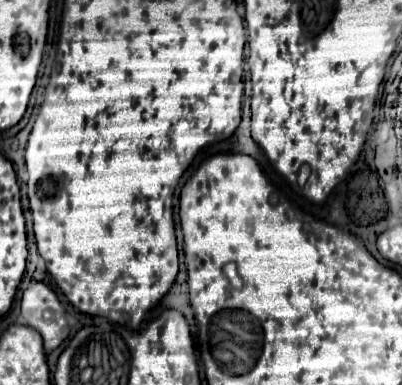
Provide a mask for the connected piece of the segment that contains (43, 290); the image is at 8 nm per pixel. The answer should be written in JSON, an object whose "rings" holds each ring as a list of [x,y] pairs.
{"rings":[[[35,282],[23,292],[21,316],[31,328],[35,328],[43,336],[47,354],[69,336],[65,310],[57,294],[43,282]]]}

